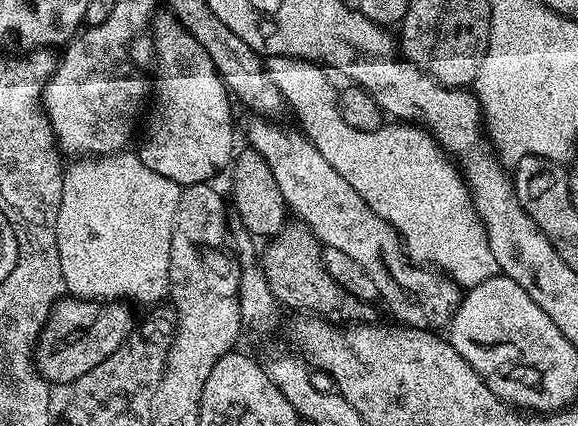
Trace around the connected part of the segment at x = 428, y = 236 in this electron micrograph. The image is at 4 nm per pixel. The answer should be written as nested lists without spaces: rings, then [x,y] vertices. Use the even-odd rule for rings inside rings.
[[[270,55],[265,59],[265,72],[269,74],[271,81],[275,81],[284,106],[288,110],[290,107],[293,110],[294,117],[301,122],[299,127],[305,138],[315,145],[315,149],[319,149],[319,153],[323,153],[327,165],[331,165],[336,169],[339,177],[343,177],[343,181],[347,181],[347,185],[351,185],[351,189],[355,189],[355,193],[359,193],[359,197],[363,197],[363,201],[367,201],[367,205],[371,210],[380,219],[391,224],[397,231],[397,234],[401,236],[405,254],[409,256],[412,262],[418,265],[428,265],[430,268],[436,269],[440,274],[448,275],[462,289],[479,285],[483,281],[491,278],[492,275],[498,274],[497,262],[495,261],[495,257],[491,257],[491,245],[487,245],[487,233],[485,232],[484,225],[481,224],[481,219],[477,215],[477,210],[473,207],[473,196],[469,193],[469,186],[465,184],[460,170],[450,162],[445,152],[441,150],[441,146],[435,142],[432,135],[425,128],[418,127],[412,123],[389,121],[371,133],[363,133],[359,129],[351,129],[351,125],[347,125],[347,121],[343,121],[343,117],[339,117],[339,105],[337,104],[337,96],[339,94],[338,84],[335,85],[329,80],[330,72],[326,68],[315,63],[308,63],[305,59],[292,59],[291,57],[283,57],[282,55]]]

